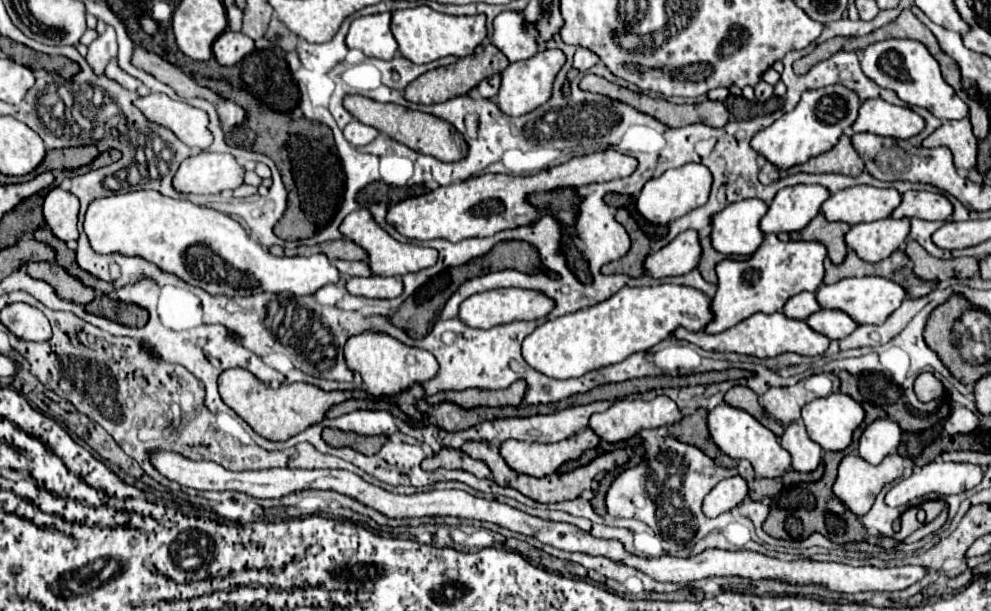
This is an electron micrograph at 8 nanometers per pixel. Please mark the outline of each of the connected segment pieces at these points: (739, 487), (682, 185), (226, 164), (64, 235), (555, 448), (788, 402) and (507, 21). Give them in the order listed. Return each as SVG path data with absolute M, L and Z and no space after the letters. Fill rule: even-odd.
M740 476L726 478L718 482L710 494L704 498L704 514L708 518L716 518L722 512L732 510L734 506L742 504L742 500L748 496L748 484Z
M686 164L674 170L664 172L660 178L652 178L646 182L646 186L642 188L640 196L636 198L636 210L638 214L650 222L650 224L670 224L672 220L688 214L690 210L706 204L708 194L710 194L710 170L706 170L706 166L702 164Z
M200 152L180 164L172 186L182 194L220 194L238 188L242 176L242 166L230 154Z
M52 188L42 204L42 214L46 224L50 226L52 234L60 240L76 242L78 228L76 228L76 216L78 216L78 198L62 188Z
M586 428L580 434L574 434L572 438L556 444L526 444L518 440L506 440L500 446L500 454L514 472L544 478L548 474L554 474L564 462L576 460L586 450L596 448L598 442L600 438L590 428Z
M798 382L790 388L770 388L762 396L762 408L782 426L800 420L800 410L804 404L816 398L814 392L804 388L804 382Z
M504 10L494 18L492 44L510 60L528 60L538 52L538 28L518 10Z

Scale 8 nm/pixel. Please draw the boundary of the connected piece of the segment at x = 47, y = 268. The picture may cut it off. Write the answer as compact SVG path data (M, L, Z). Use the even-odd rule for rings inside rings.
M28 262L26 270L34 280L42 280L42 282L50 284L56 290L58 298L62 298L62 300L70 300L76 304L88 304L94 298L92 288L82 286L80 280L68 276L66 270L60 268L58 264L52 266L50 262Z

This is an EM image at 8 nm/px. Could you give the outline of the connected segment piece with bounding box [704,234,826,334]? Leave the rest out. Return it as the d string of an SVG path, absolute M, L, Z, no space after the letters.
M766 234L760 248L750 260L722 260L716 264L718 290L710 302L712 320L704 328L706 334L720 334L738 322L750 318L756 312L774 314L780 312L786 300L800 292L814 292L822 284L826 248L818 242L790 240L780 242L776 234Z

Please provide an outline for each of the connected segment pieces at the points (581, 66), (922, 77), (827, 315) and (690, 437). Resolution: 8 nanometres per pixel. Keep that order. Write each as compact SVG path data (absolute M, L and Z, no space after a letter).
M578 48L576 54L574 54L574 62L572 66L578 70L578 72L586 72L588 68L592 68L594 64L598 62L598 56L586 48Z
M892 38L892 40L876 42L860 54L860 66L862 66L862 72L874 84L896 92L896 96L908 106L926 108L940 120L960 120L960 118L968 116L968 106L944 82L938 62L920 42L906 40L906 38L902 38L902 40Z
M818 310L806 320L806 324L828 340L842 340L858 326L848 314L842 314L840 310Z
M686 416L684 420L676 422L674 426L668 428L668 432L684 442L684 444L692 444L696 448L700 448L706 456L710 456L718 466L722 468L736 468L738 462L728 458L724 452L720 452L720 448L712 442L710 438L710 432L708 432L708 424L706 424L706 418L692 418L692 416Z

